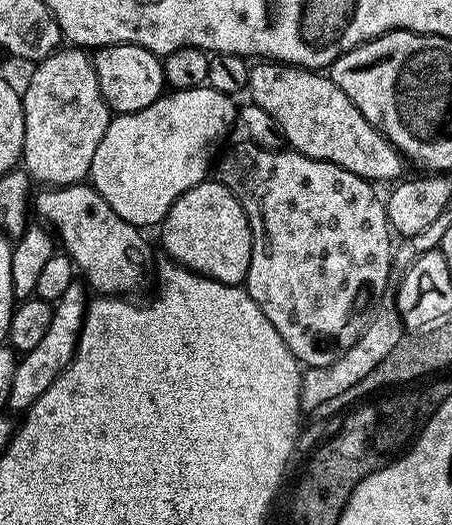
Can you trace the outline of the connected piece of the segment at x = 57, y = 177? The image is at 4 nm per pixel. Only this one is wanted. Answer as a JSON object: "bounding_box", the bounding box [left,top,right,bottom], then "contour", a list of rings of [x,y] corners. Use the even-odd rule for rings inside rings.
{"bounding_box":[21,46,111,186],"contour":[[[61,46],[34,68],[21,98],[25,111],[23,167],[41,186],[80,184],[89,175],[95,150],[99,150],[111,119],[90,53],[76,46]]]}

